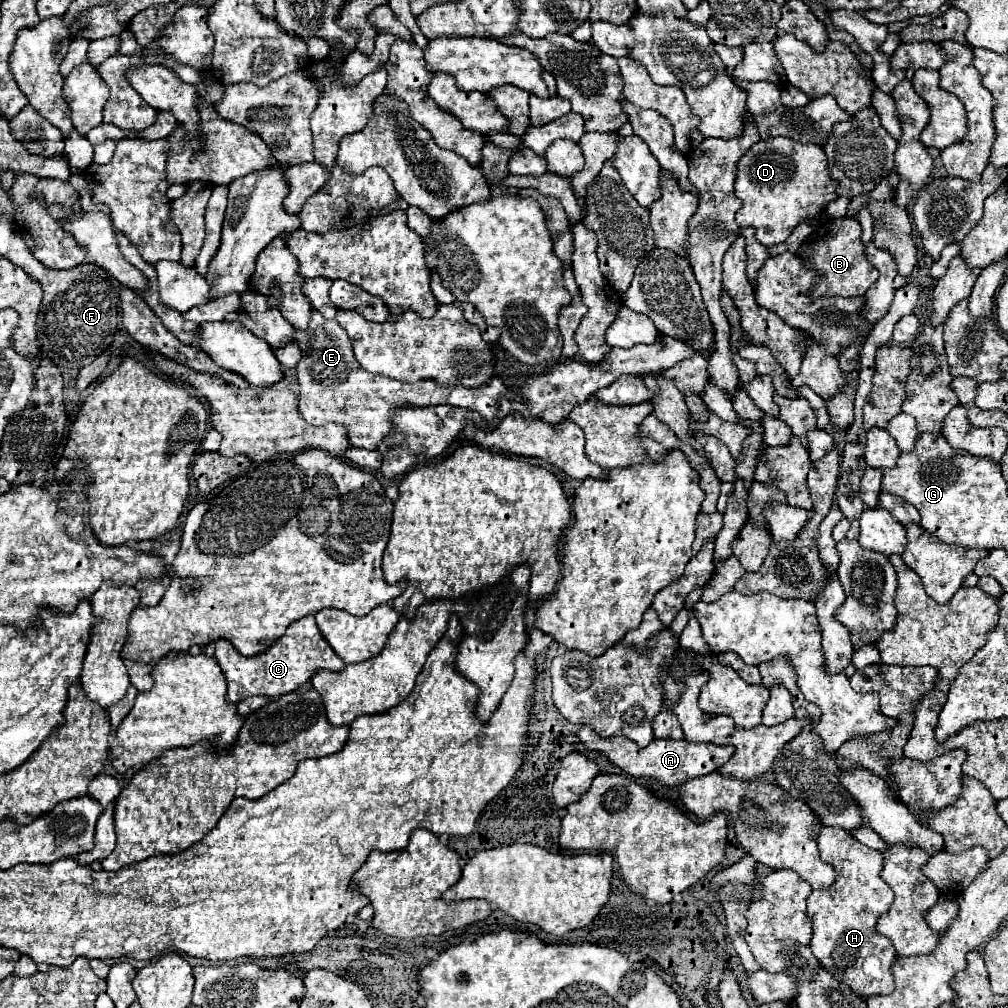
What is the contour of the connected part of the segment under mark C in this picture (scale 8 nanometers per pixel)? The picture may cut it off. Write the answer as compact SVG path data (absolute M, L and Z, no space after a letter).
M304 616L296 622L292 622L286 630L286 634L274 642L266 652L244 658L234 650L234 646L228 640L218 640L216 642L216 662L220 664L226 682L228 682L228 702L240 702L250 696L268 696L276 698L288 692L294 692L302 684L310 682L314 672L318 670L330 670L330 672L342 672L344 662L338 658L338 654L330 648L330 644L322 638L314 616Z

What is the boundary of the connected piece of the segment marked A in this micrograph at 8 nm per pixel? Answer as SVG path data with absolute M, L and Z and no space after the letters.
M582 726L578 732L580 742L588 750L596 750L608 756L612 764L622 768L626 774L634 778L646 778L646 780L658 780L664 786L680 786L682 782L688 782L690 778L698 778L704 774L710 774L718 770L722 764L728 762L728 758L734 754L732 746L716 746L716 744L696 744L688 740L652 740L646 748L636 746L628 738L614 736L614 738L600 738L590 726Z

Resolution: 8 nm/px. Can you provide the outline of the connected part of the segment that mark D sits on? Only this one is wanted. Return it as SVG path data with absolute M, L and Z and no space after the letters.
M772 138L756 142L736 164L736 196L742 200L742 208L736 214L736 222L756 230L760 244L774 246L784 242L792 230L806 218L826 210L830 200L836 200L836 182L828 176L826 154L816 144L802 144L790 138Z

